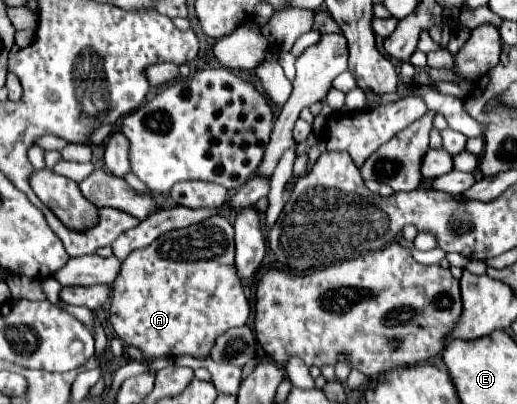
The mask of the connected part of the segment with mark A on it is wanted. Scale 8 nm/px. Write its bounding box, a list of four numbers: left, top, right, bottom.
[109,215,249,359]

